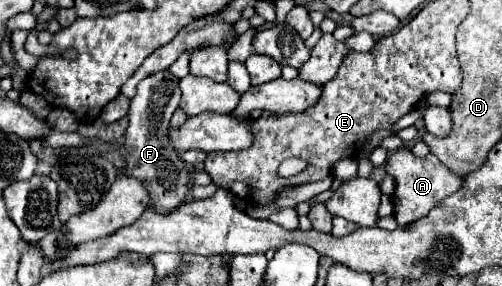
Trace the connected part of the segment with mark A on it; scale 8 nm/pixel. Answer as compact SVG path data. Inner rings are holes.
M400 148L392 152L386 162L386 172L394 178L396 188L392 194L392 204L394 204L394 218L400 226L408 226L424 218L434 206L438 206L446 196L454 194L462 186L460 176L448 172L446 166L434 154L418 158L412 154L410 148Z

